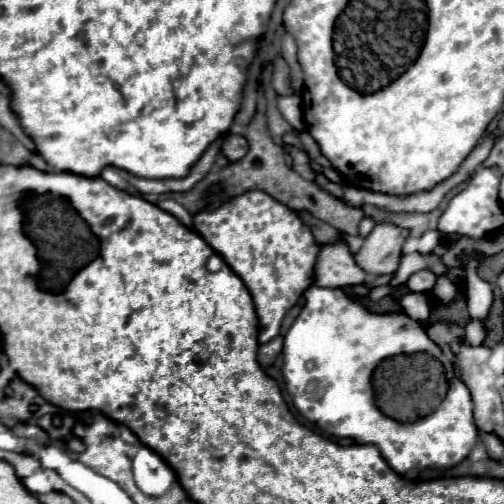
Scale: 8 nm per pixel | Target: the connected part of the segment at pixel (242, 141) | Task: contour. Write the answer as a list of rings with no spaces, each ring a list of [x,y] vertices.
[[[228,134],[224,138],[224,144],[222,144],[222,154],[230,160],[230,162],[238,162],[246,156],[248,152],[248,142],[244,136],[240,134]]]

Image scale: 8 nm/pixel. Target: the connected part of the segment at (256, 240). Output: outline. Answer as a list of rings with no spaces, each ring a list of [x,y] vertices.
[[[248,190],[214,210],[198,212],[192,224],[250,290],[260,320],[260,344],[274,340],[280,334],[284,314],[316,278],[316,260],[322,246],[316,242],[310,226],[292,208],[262,190]]]

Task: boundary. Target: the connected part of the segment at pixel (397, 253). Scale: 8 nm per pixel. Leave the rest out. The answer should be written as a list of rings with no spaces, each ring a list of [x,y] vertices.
[[[378,222],[354,258],[368,274],[392,274],[404,256],[406,240],[406,228],[392,222]]]

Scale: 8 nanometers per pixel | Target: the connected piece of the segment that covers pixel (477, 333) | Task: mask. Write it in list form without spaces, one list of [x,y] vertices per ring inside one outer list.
[[[472,318],[468,324],[466,324],[466,342],[470,344],[470,346],[480,346],[482,342],[484,342],[484,338],[486,338],[486,328],[484,328],[484,324],[480,322],[480,320],[476,320],[476,318]]]

